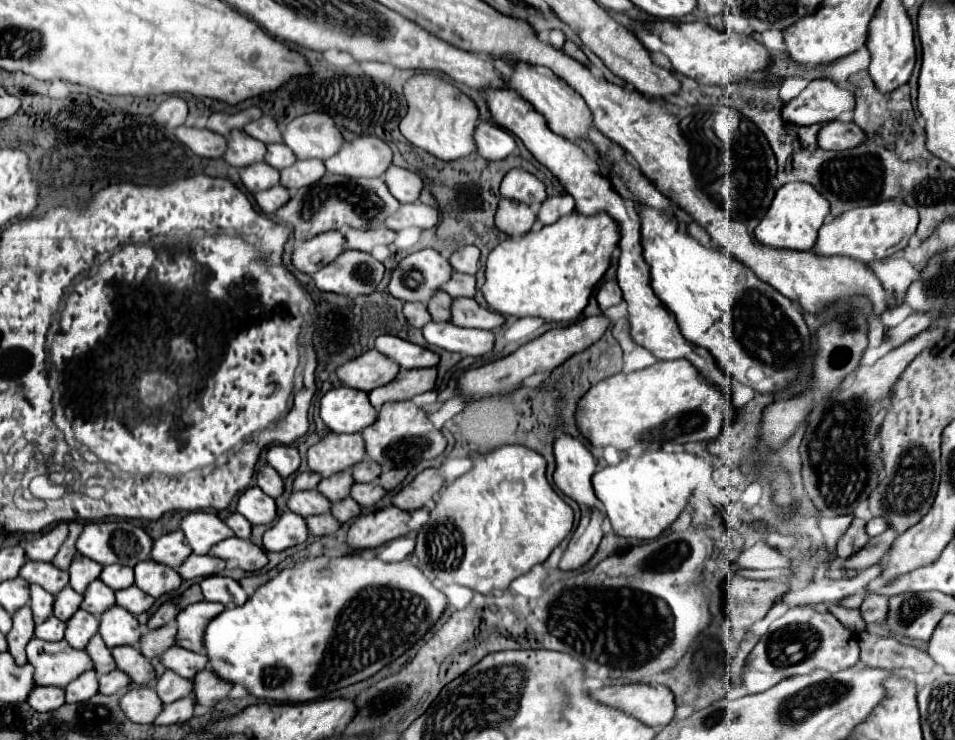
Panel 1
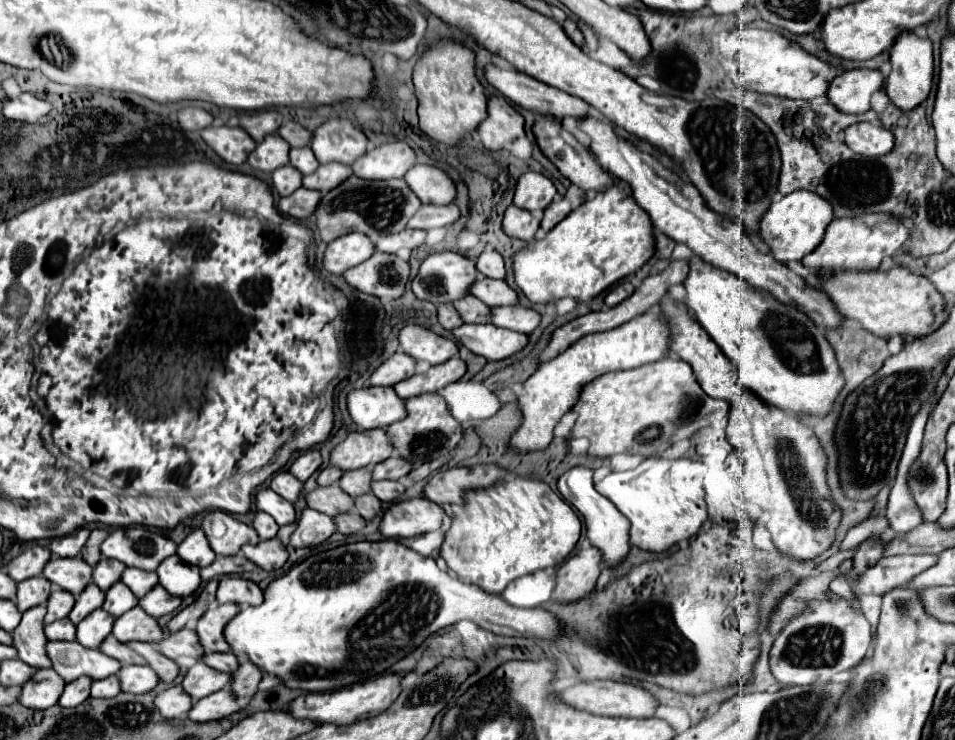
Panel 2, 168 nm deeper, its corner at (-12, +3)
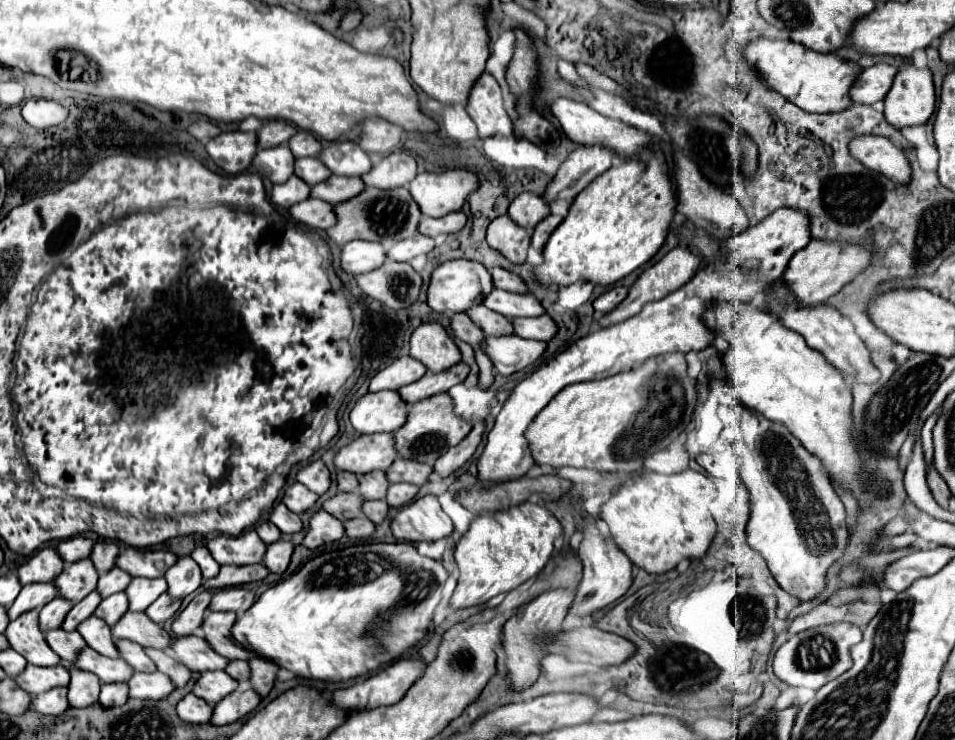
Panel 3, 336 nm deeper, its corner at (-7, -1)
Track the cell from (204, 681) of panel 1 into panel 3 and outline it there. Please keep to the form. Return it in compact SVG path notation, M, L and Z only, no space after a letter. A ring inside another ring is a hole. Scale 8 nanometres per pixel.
M253 656L249 664L251 664L251 680L249 680L251 688L255 688L263 698L269 696L275 684L279 666L273 666L273 662L269 662L267 658L257 658L257 656Z

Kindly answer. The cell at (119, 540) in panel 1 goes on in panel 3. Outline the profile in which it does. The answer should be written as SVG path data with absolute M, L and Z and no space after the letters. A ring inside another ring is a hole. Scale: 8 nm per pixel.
M125 548L119 558L117 566L131 576L143 578L161 578L165 570L177 562L177 556L171 550L143 550L143 548Z

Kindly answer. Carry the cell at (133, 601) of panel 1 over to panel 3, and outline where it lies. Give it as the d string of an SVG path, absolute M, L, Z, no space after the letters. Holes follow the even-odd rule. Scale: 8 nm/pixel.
M161 594L145 612L147 612L147 616L149 616L153 622L163 624L165 620L169 620L169 618L179 610L179 606L181 606L181 600L175 600L175 598L171 598L169 594Z

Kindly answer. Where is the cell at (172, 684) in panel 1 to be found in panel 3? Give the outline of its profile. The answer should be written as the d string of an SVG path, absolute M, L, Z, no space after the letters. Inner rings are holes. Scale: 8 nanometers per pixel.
M213 670L201 674L201 678L195 682L193 694L215 706L221 698L225 698L233 690L237 690L237 680L225 674L223 670Z

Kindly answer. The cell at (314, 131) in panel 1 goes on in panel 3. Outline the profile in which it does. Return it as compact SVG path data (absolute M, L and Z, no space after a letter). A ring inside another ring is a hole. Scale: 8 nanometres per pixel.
M333 142L321 152L323 164L341 176L363 176L371 170L371 160L367 152L355 142Z

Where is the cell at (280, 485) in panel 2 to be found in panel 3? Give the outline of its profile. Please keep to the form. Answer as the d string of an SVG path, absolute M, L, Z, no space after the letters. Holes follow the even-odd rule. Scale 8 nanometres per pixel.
M301 484L287 486L285 494L283 494L283 504L295 514L303 514L303 512L311 510L317 500L319 500L319 494L313 494L309 488L305 488Z

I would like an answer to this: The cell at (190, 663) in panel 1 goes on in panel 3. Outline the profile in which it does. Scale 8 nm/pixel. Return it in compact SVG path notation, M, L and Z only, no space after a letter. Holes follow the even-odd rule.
M231 660L229 666L225 668L225 672L229 676L233 676L235 680L239 680L241 684L249 682L249 662L247 660Z

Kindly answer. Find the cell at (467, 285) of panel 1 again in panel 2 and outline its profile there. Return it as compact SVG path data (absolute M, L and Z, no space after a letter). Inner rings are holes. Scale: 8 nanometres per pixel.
M484 274L476 276L476 282L470 286L470 294L480 298L488 306L516 304L516 292L504 280L492 280Z

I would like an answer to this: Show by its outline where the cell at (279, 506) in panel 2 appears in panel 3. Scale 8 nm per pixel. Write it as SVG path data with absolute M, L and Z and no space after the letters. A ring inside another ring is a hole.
M277 502L269 514L269 520L283 532L283 534L295 534L303 530L303 522L297 514L293 514L283 502Z

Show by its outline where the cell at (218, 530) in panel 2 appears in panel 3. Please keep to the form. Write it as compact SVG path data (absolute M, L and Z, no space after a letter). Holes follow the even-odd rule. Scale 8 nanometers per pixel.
M255 530L239 534L235 538L217 536L207 544L209 552L219 564L257 564L265 556L267 544L259 540Z

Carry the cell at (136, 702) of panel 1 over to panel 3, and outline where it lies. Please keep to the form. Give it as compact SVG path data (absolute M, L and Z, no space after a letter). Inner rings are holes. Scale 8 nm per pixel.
M187 694L177 704L177 714L181 720L191 724L207 724L213 716L213 706L207 704L203 698L197 698L195 694Z

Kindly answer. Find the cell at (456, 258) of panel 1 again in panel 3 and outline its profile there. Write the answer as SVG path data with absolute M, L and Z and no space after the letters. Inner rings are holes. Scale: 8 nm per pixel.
M493 268L491 276L493 276L493 282L495 282L495 288L507 290L507 292L517 292L517 294L529 294L529 288L523 282L523 278L513 274L513 272L509 272L509 270Z

